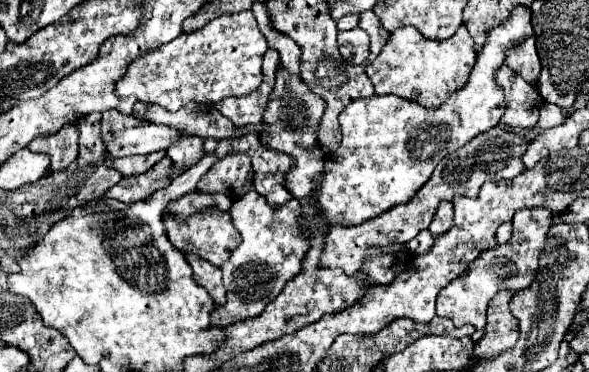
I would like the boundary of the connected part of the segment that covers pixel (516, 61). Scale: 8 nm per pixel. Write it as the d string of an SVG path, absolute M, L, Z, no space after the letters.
M526 38L522 46L514 46L510 54L506 56L506 66L510 66L516 74L520 74L530 86L538 88L538 78L540 78L540 58L536 52L534 38Z

